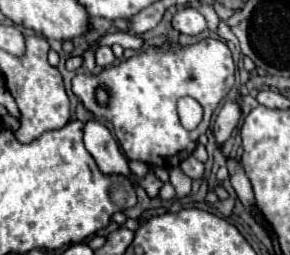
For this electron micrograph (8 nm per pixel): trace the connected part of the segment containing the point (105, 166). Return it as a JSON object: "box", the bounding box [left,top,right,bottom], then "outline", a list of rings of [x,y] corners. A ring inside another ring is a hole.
{"box":[84,121,130,175],"outline":[[[88,121],[84,125],[84,145],[104,173],[130,175],[128,161],[120,153],[116,137],[100,121]]]}

